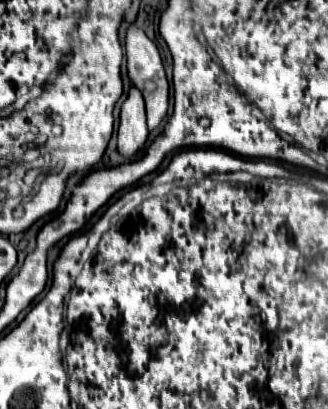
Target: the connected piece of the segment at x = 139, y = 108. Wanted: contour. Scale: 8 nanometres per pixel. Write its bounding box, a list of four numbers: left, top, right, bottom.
[118,85,148,157]

